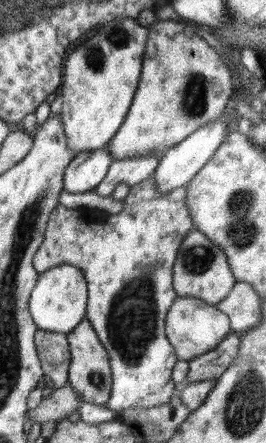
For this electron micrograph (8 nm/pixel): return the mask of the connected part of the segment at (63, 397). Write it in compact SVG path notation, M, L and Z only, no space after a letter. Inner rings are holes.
M67 384L51 393L46 393L39 407L26 411L26 417L33 423L44 424L48 421L57 423L76 413L78 406L83 402L84 400Z

